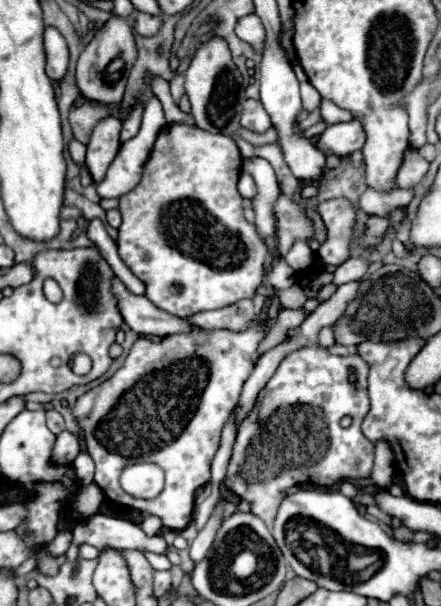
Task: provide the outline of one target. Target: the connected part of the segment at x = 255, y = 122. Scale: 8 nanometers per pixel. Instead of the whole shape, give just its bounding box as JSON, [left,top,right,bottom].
[240,100,272,132]

